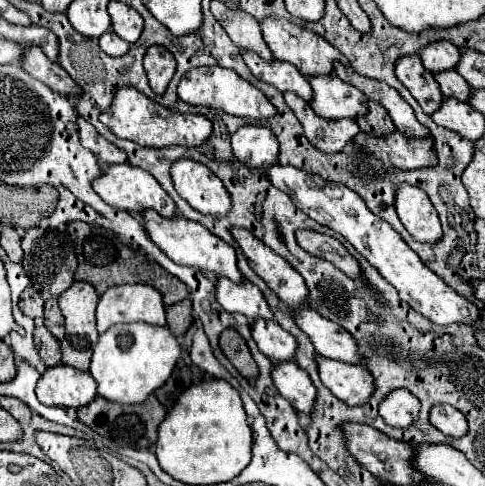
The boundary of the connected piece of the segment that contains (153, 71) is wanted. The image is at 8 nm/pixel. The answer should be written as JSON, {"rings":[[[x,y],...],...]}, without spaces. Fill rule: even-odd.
{"rings":[[[151,46],[145,52],[143,58],[143,68],[149,78],[149,86],[153,88],[155,94],[163,94],[169,80],[175,74],[175,58],[165,46]]]}

